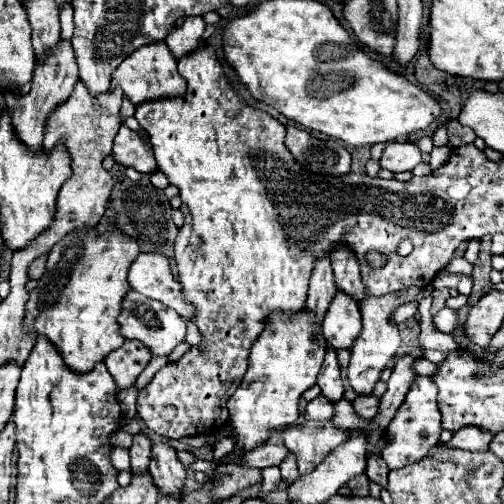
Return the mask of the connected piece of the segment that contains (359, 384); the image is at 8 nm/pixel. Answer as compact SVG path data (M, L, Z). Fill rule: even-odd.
M427 286L427 288L409 288L409 290L401 290L401 292L391 292L387 296L381 296L381 298L373 298L373 296L367 296L361 304L361 314L363 314L363 332L361 336L357 338L357 342L353 344L351 348L351 364L349 364L349 370L347 370L347 378L351 382L351 388L355 390L357 396L365 396L365 394L373 394L373 388L375 384L379 382L381 378L381 372L385 370L387 362L393 358L393 354L399 350L401 346L401 338L399 338L399 330L397 326L393 326L389 322L389 316L391 312L401 306L401 304L407 304L407 302L419 302L421 298L433 294L433 286Z

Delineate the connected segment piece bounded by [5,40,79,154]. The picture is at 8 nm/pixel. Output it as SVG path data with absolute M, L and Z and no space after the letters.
M61 40L57 44L57 48L45 60L35 64L35 72L33 72L33 80L31 80L33 88L29 94L23 96L23 94L5 92L5 106L7 106L7 114L11 116L11 126L15 128L15 134L19 136L19 140L27 142L31 152L37 154L41 150L47 116L51 116L51 112L55 110L55 106L59 106L59 102L67 100L67 96L71 96L77 80L79 80L79 70L77 70L73 46L69 42Z

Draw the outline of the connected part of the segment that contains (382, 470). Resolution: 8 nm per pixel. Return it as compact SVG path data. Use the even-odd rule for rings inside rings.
M371 456L371 458L367 460L367 472L365 472L365 474L369 476L371 482L379 484L381 488L387 488L387 474L389 474L389 468L387 468L387 464L385 464L383 458Z

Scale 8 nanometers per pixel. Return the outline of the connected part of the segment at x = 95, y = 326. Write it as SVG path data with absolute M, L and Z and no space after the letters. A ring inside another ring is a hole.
M95 228L67 234L47 256L45 274L37 284L41 304L39 316L33 322L33 304L27 304L23 320L25 330L43 334L61 352L69 370L79 374L91 372L97 362L103 362L109 352L121 348L125 342L119 334L117 316L125 292L131 290L127 270L137 254L137 242L121 230L107 234L107 240L105 236L97 236Z

